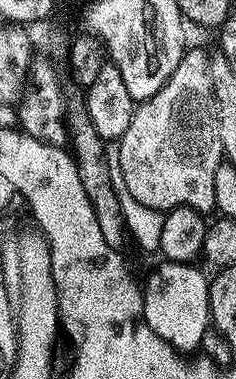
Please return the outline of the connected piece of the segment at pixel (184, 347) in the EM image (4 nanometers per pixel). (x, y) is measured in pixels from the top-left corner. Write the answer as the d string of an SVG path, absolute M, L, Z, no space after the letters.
M163 260L160 263L143 282L142 316L148 327L155 331L156 335L168 341L174 349L181 353L193 352L201 346L204 331L210 327L209 278L198 269L199 266L189 262Z

